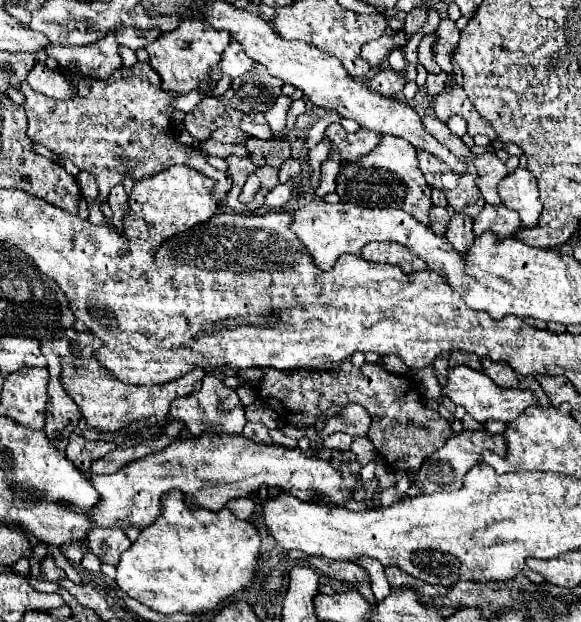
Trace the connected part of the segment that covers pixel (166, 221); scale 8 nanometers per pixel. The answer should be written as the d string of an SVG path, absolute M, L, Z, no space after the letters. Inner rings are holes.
M172 165L148 179L134 181L132 193L128 195L128 211L124 213L124 237L132 247L122 255L122 259L136 271L148 271L152 253L162 245L162 241L208 221L216 213L218 205L210 199L212 187L212 179L186 165Z

